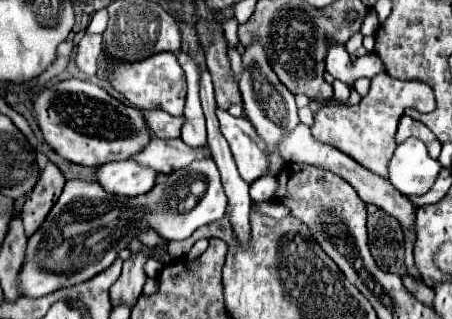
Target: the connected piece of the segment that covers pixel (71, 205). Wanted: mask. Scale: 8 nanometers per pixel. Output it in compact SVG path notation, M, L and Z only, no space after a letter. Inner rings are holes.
M212 157L170 173L152 191L140 197L116 197L104 193L94 181L66 181L56 205L44 223L28 237L26 261L18 273L20 297L40 299L52 291L84 283L112 265L118 251L134 237L138 227L152 227L168 241L190 237L198 227L224 217L226 193Z

